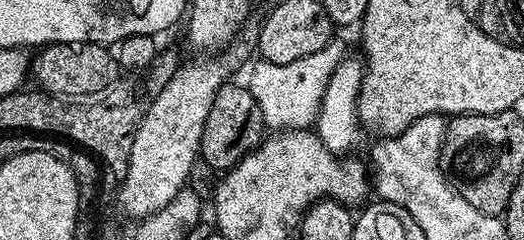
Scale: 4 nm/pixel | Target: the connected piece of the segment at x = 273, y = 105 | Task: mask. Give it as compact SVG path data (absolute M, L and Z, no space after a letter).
M331 38L328 45L320 48L320 52L312 52L312 56L292 60L292 64L272 64L258 60L250 74L248 88L256 104L260 104L267 131L281 132L291 128L304 130L317 123L324 92L328 92L328 80L332 80L332 72L336 72L336 68L348 54L340 38Z

